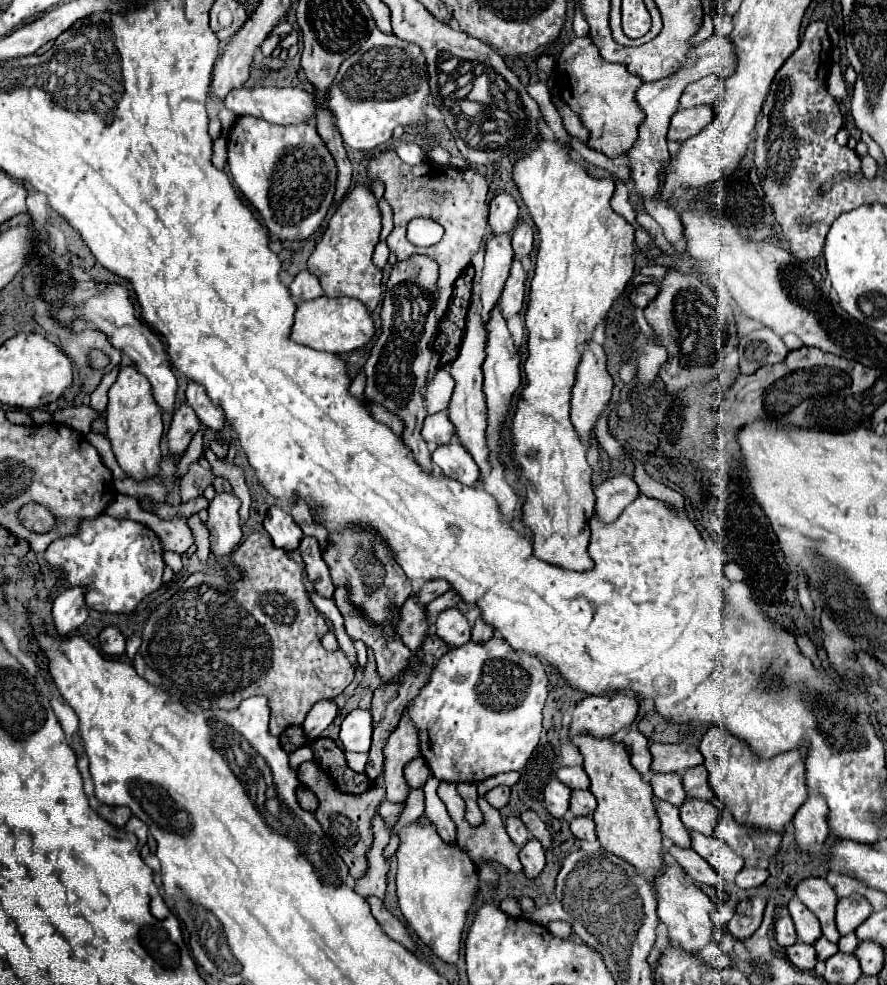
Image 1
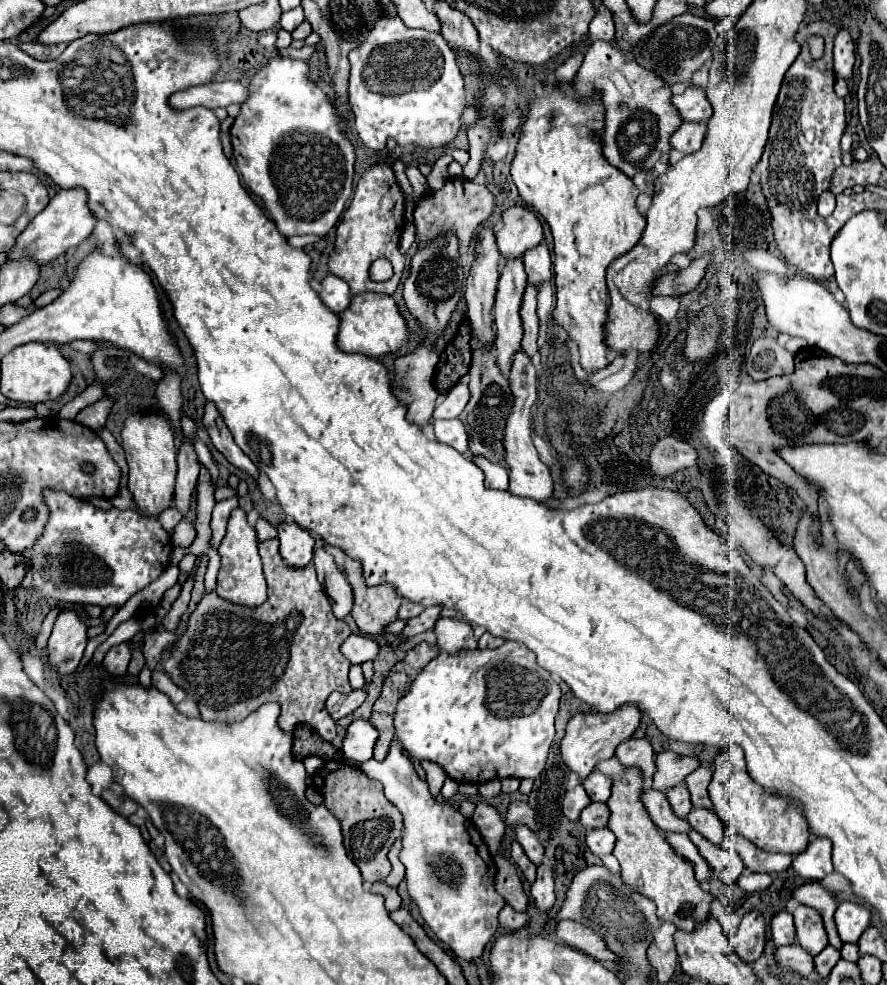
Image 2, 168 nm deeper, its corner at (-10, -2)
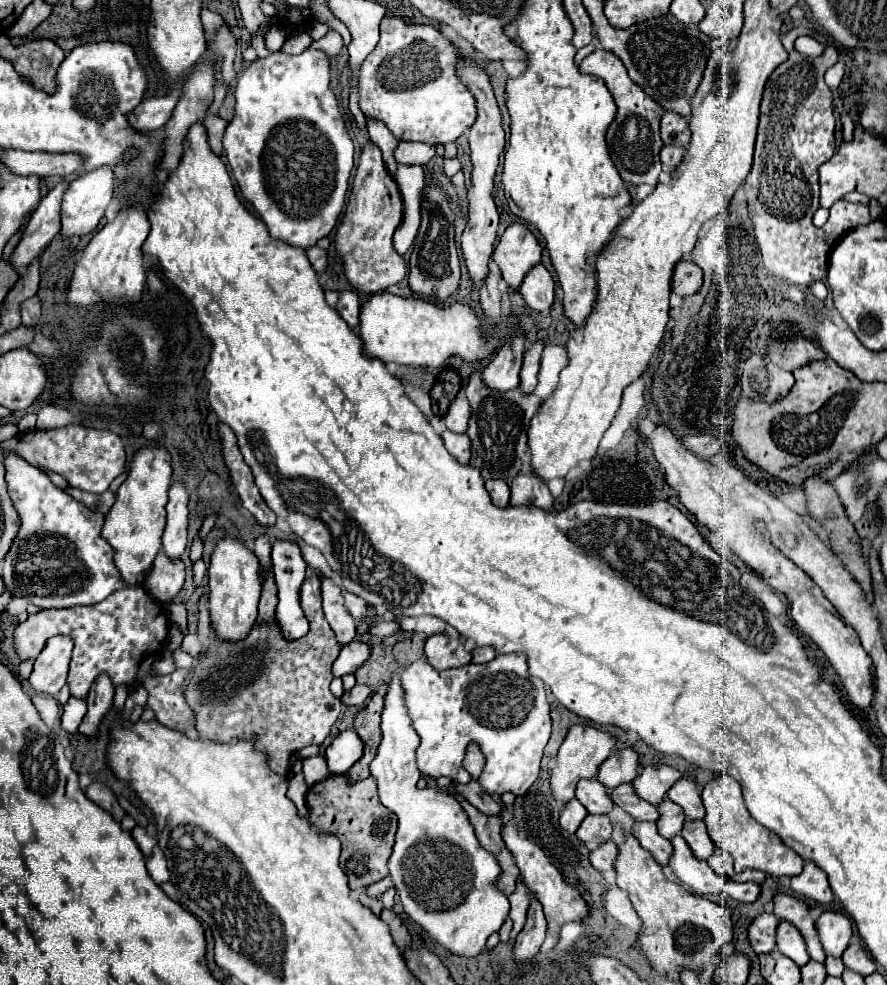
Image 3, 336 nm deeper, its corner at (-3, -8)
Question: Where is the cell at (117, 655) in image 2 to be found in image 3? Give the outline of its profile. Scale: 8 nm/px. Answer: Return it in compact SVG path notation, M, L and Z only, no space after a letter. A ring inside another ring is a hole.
M99 674L89 690L87 714L79 726L79 732L83 732L85 736L93 736L97 732L103 714L107 714L107 710L113 704L113 696L115 696L115 684L111 682L111 678L107 678L107 674Z

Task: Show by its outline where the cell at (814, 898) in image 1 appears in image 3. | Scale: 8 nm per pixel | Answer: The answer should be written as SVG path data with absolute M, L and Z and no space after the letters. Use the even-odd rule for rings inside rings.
M777 894L773 902L775 902L775 916L795 924L801 930L809 956L817 962L825 962L825 950L819 942L815 920L809 914L809 906L803 900L789 896L789 894Z

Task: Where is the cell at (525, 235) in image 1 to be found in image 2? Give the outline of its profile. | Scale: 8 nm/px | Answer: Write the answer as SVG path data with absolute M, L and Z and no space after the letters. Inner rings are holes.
M542 242L540 246L528 250L524 254L524 266L526 266L528 282L532 286L538 288L540 284L550 282L550 278L552 278L552 260L550 260L548 246Z

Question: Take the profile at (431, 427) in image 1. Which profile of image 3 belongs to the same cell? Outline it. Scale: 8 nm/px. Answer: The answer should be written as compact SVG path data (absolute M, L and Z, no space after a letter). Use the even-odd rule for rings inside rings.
M445 430L441 432L441 438L445 442L445 448L463 464L469 462L471 458L471 442L469 442L469 436L467 434L455 434L451 430Z

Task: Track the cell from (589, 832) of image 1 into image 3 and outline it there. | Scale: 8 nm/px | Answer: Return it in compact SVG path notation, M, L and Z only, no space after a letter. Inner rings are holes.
M605 842L603 846L595 848L589 852L589 860L597 870L613 870L613 862L617 858L617 844L615 842Z

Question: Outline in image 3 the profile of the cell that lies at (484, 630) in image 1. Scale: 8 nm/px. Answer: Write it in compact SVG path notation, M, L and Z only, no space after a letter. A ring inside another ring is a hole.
M477 646L473 652L473 660L471 662L475 662L475 664L483 664L483 662L489 662L489 660L493 660L495 656L497 656L497 652L495 652L495 648L491 648L491 646Z

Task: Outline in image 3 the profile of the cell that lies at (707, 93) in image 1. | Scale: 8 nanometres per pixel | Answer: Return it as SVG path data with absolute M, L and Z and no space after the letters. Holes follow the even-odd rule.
M665 112L661 118L661 138L665 144L687 146L691 138L689 116L681 116L677 112Z

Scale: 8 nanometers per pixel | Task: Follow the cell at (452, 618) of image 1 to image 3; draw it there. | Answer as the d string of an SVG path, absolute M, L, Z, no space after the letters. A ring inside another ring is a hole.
M435 634L429 636L425 642L425 654L429 664L435 670L447 670L447 668L459 668L471 662L471 652L465 650L463 642L459 638L451 638L447 634Z

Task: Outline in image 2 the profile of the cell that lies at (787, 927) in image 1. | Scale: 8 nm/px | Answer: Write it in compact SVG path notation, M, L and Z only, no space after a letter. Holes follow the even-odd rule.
M784 910L774 914L774 918L770 920L770 930L772 930L774 946L786 946L786 944L792 944L796 940L792 914L788 914Z

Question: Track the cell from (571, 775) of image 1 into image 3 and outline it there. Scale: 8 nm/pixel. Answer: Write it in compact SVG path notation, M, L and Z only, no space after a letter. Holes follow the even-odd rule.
M597 778L581 780L577 784L577 800L587 808L589 814L609 814L613 808L607 788Z

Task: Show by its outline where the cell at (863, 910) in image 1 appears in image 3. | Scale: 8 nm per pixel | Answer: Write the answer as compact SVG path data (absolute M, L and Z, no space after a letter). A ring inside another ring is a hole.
M827 910L817 920L817 932L825 952L831 956L841 956L853 936L853 924L849 916Z

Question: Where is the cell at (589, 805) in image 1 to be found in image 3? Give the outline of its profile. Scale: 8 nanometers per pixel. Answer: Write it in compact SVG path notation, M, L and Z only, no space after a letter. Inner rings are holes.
M589 814L585 818L585 822L581 822L581 826L577 830L577 838L583 840L589 848L593 848L591 844L607 842L609 836L611 836L611 830L613 830L613 826L611 826L609 816L605 816L605 814L603 816Z

